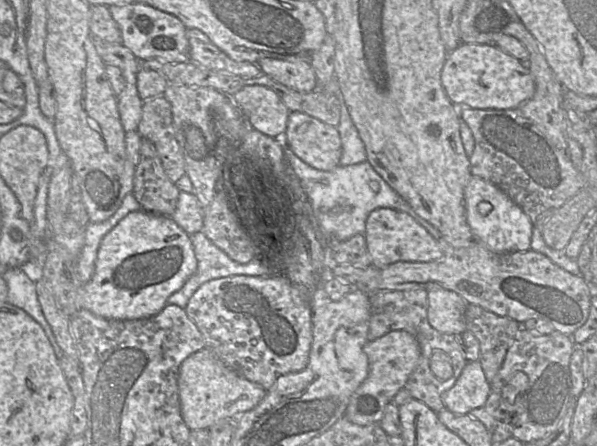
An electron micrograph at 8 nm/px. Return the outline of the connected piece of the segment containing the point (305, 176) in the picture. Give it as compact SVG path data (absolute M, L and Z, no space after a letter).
M335 95L335 97L340 105L340 121L339 125L337 126L337 130L339 132L342 144L342 156L340 159L340 165L338 165L331 171L317 170L303 162L300 158L298 158L293 153L293 151L284 143L285 155L308 196L314 216L317 219L318 224L326 238L328 238L328 240L344 241L354 235L363 234L365 231L366 219L371 211L378 208L392 208L410 214L422 226L424 226L429 231L429 233L434 236L434 238L440 240L441 235L439 231L431 224L420 219L416 215L412 207L394 189L392 189L373 169L371 164L366 161L367 154L365 150L365 145L359 136L357 128L351 120L348 108L345 103L340 103L338 95Z

